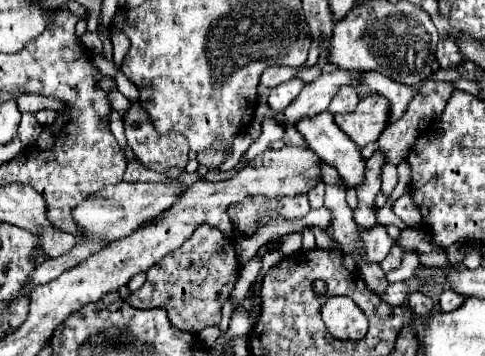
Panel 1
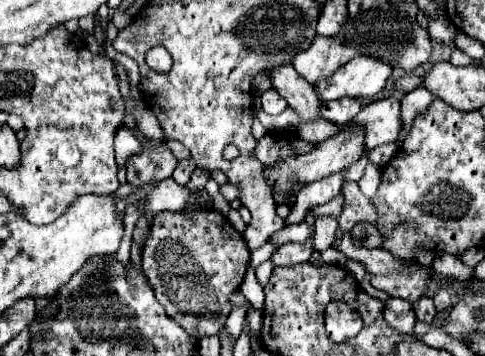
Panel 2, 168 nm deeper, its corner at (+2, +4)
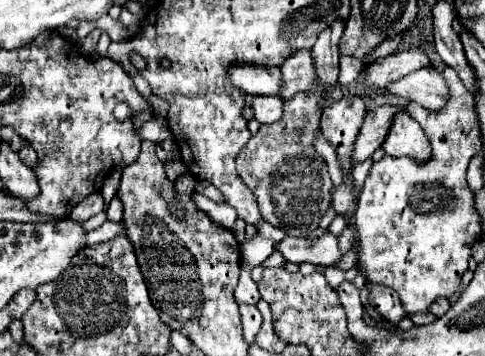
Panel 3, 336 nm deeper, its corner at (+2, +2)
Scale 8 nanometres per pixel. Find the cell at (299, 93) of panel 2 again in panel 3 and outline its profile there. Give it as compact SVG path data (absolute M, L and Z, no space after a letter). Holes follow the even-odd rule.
M232 66L230 78L234 86L244 90L246 94L280 96L280 82L282 82L280 68L266 70L264 66Z

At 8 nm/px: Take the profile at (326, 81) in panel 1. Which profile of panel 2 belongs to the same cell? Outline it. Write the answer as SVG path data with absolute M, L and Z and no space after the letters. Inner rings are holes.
M356 56L338 68L330 78L320 80L316 92L324 102L344 96L372 98L386 88L390 76L392 66L384 64L380 58Z

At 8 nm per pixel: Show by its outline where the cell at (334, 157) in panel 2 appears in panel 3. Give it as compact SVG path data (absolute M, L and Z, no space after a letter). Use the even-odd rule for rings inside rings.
M380 106L378 110L370 110L364 118L364 124L360 128L360 134L356 136L356 146L352 150L352 166L364 162L378 150L388 134L388 128L392 124L394 114L400 108L396 106Z

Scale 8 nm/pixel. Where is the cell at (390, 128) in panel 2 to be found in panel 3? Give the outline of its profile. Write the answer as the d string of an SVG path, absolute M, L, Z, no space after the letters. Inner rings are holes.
M404 110L396 112L382 150L388 156L416 156L422 160L430 156L430 144L422 126L418 126Z

